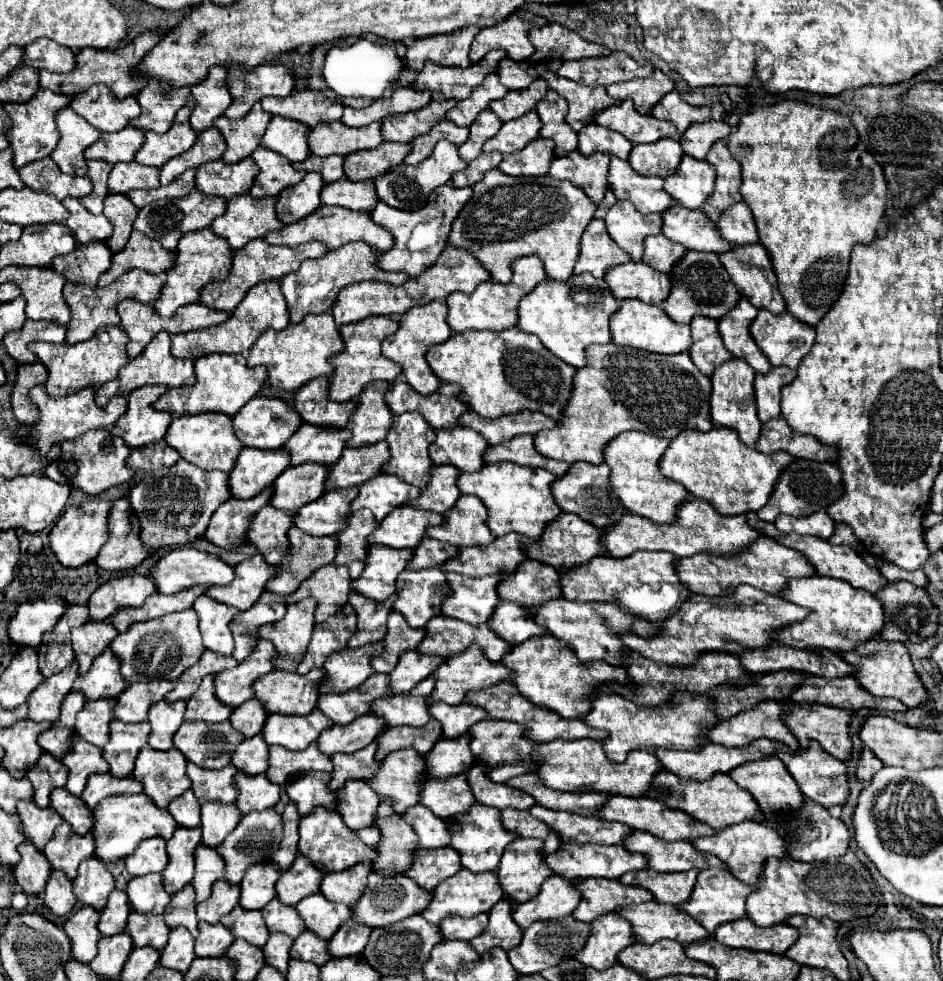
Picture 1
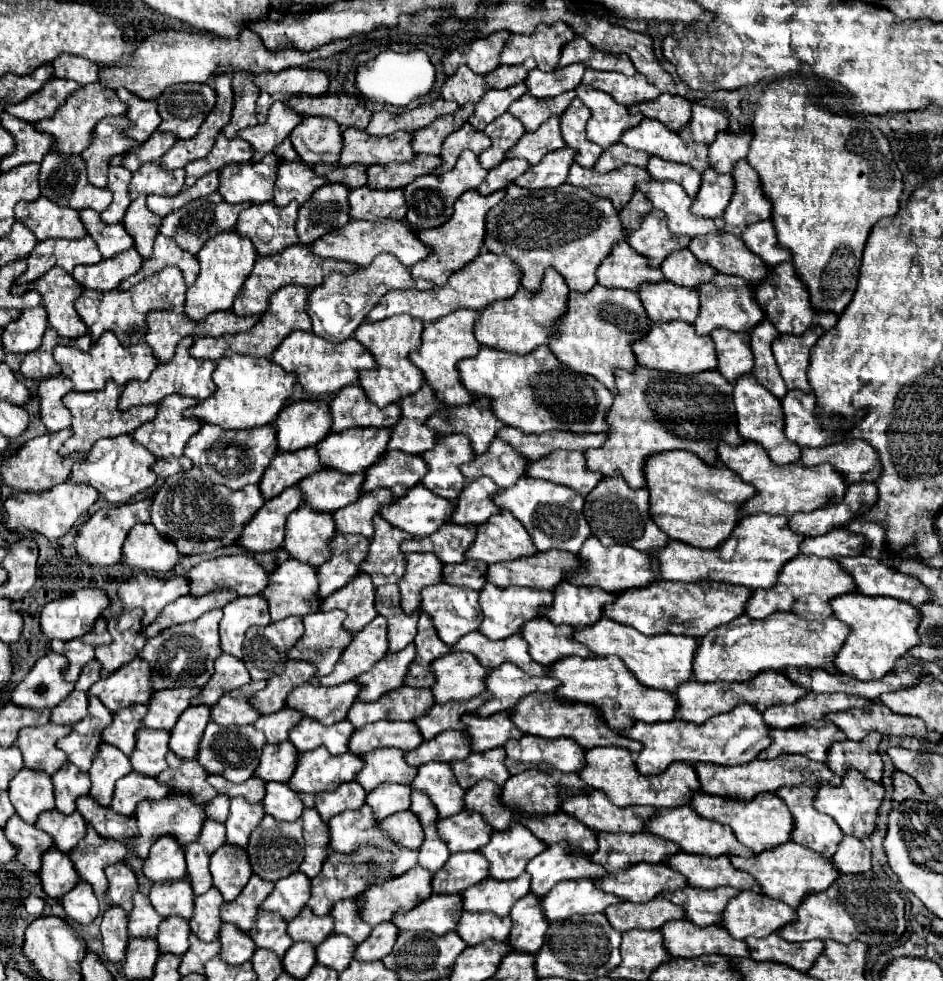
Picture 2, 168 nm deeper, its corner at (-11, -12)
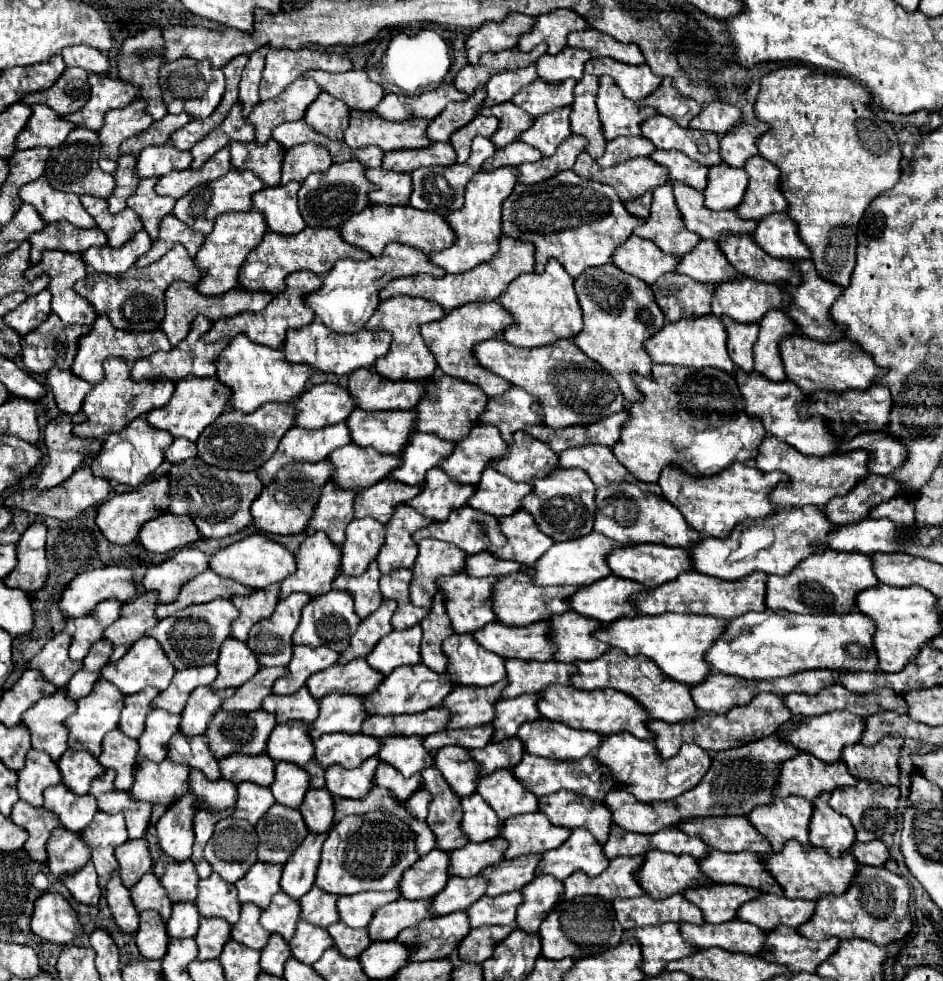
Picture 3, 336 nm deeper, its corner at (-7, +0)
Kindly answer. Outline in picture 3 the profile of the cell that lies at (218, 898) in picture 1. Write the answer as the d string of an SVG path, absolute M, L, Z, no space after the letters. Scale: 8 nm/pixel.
M256 862L248 874L236 882L240 902L254 902L264 910L272 896L280 890L280 876L282 864Z

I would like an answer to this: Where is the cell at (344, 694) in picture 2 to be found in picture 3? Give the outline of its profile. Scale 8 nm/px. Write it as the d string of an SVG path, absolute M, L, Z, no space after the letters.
M366 658L352 660L350 664L334 664L308 678L306 686L314 698L328 696L330 692L350 692L358 696L372 694L384 676L374 670Z

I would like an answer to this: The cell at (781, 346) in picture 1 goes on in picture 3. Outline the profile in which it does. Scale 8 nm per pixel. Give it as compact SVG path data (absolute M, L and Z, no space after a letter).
M794 334L782 340L780 354L786 366L788 380L798 384L806 394L812 392L844 392L844 390L868 390L874 382L878 382L888 370L876 366L874 358L852 340L842 340L834 344L824 344L818 340L810 340L806 336Z

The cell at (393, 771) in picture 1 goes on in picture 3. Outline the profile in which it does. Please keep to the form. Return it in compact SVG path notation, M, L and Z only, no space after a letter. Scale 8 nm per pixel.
M446 746L438 750L434 766L446 776L446 782L462 798L474 794L478 780L482 778L480 764L470 756L470 750L462 746Z

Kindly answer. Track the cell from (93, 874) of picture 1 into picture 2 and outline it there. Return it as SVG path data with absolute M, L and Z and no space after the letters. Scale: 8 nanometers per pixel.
M118 862L106 868L106 878L108 878L106 896L110 898L112 906L120 906L128 914L132 908L132 896L138 890L134 872L126 864Z

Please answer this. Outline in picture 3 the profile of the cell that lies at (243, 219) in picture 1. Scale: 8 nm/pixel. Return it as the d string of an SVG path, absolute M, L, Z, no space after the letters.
M290 182L286 186L264 188L252 196L254 210L262 212L268 228L278 234L298 234L306 222L298 210L298 190L300 182Z

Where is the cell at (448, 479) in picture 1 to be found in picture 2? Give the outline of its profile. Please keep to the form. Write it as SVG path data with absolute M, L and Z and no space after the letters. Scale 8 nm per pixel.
M478 478L470 482L458 496L454 512L448 522L454 524L484 524L500 508L490 500L492 492L500 488L490 478Z

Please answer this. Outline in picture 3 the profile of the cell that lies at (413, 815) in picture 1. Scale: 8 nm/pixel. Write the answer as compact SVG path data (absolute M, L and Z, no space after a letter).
M478 792L462 798L462 808L464 808L462 830L468 834L470 842L492 840L502 830L502 820L482 800L482 796L478 796Z

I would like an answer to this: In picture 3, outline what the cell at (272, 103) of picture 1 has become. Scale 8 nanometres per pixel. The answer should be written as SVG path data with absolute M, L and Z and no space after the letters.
M310 70L306 76L314 78L324 92L344 100L352 110L374 110L386 94L380 84L368 78L366 70L350 70L342 74Z

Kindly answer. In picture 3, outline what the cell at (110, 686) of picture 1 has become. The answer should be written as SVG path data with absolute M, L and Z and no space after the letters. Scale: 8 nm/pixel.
M144 636L142 640L138 640L138 644L134 644L134 648L130 648L130 652L126 652L126 656L122 656L120 660L110 662L106 668L102 668L102 678L110 680L114 686L118 686L118 690L122 694L136 694L148 686L164 690L170 684L174 674L176 674L176 668L168 660L160 642L150 636Z

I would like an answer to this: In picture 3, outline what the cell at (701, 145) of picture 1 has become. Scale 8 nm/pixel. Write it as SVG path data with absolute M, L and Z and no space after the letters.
M754 120L744 122L720 138L720 156L726 164L742 168L748 158L758 154L756 140L768 132L768 124Z

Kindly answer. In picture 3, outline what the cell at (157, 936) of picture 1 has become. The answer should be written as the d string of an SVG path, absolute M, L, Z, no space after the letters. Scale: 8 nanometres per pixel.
M176 902L172 906L172 916L168 920L168 934L172 938L196 936L200 924L200 914L194 902Z

